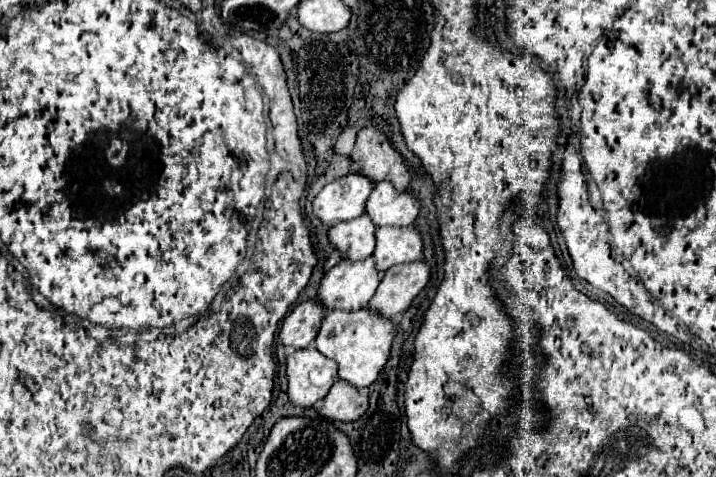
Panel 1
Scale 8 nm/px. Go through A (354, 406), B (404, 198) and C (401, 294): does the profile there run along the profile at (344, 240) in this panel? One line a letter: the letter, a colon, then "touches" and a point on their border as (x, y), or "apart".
A: apart
B: touches (371, 219)
C: apart

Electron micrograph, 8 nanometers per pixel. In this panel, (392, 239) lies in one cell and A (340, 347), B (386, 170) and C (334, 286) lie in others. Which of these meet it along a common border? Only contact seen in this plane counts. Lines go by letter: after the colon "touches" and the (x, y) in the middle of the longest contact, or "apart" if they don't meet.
A: apart
B: apart
C: touches (376, 265)

